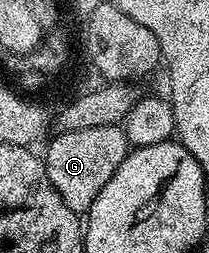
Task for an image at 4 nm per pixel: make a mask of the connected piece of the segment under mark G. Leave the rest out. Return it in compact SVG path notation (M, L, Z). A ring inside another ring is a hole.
M121 125L101 126L100 128L80 128L79 130L65 130L55 133L50 147L44 153L48 180L52 182L52 188L60 192L64 204L72 208L79 216L85 215L92 208L92 200L100 194L100 188L108 184L120 168L120 164L126 159L128 143L126 133Z

